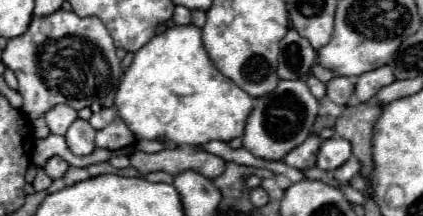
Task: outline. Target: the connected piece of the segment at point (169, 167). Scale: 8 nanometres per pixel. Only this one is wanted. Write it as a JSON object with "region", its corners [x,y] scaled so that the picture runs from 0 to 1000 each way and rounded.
{"region":[[[395,681],[376,708],[319,699],[305,727],[305,745],[333,810],[348,810],[357,792],[390,792],[400,810],[423,810],[452,782],[489,829],[508,829],[532,792],[532,745],[522,727],[456,681],[414,681],[414,690]]]}

